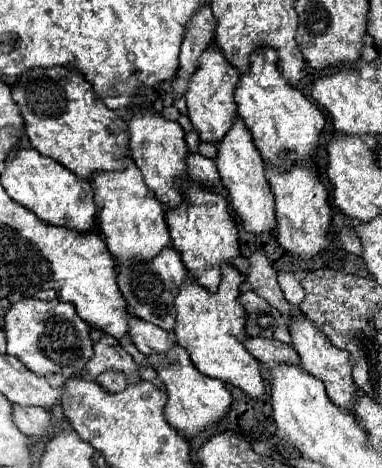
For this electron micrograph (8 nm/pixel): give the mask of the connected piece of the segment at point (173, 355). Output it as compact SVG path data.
M173 344L163 354L149 354L147 362L157 370L157 378L165 384L165 390L167 390L165 418L173 428L181 430L183 436L193 436L225 416L231 404L231 392L223 386L221 380L201 374L189 360L189 354L185 352L185 348L181 348L179 344Z

